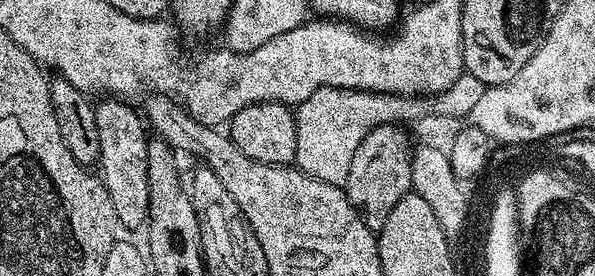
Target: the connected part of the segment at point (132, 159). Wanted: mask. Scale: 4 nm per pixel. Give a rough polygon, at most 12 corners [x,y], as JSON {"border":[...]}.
{"border":[[95,104],[97,168],[124,229],[148,223],[149,128]]}

